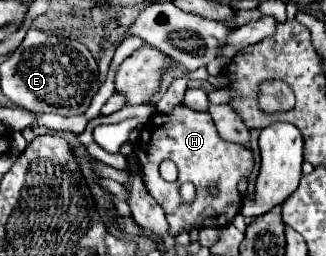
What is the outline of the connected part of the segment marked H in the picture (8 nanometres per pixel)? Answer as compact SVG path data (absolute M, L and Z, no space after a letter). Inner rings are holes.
M178 105L166 115L154 113L140 133L140 143L134 153L140 167L144 169L150 195L158 201L158 205L162 205L166 213L172 235L192 227L224 227L232 223L234 215L240 211L242 195L238 191L238 183L242 177L252 173L254 157L250 149L220 139L208 113L198 113L186 105ZM164 159L172 159L178 167L178 179L174 183L166 183L160 177L158 167ZM184 181L192 181L196 187L196 199L192 205L182 203L178 195L178 189ZM210 187L216 187L216 193L212 193Z

